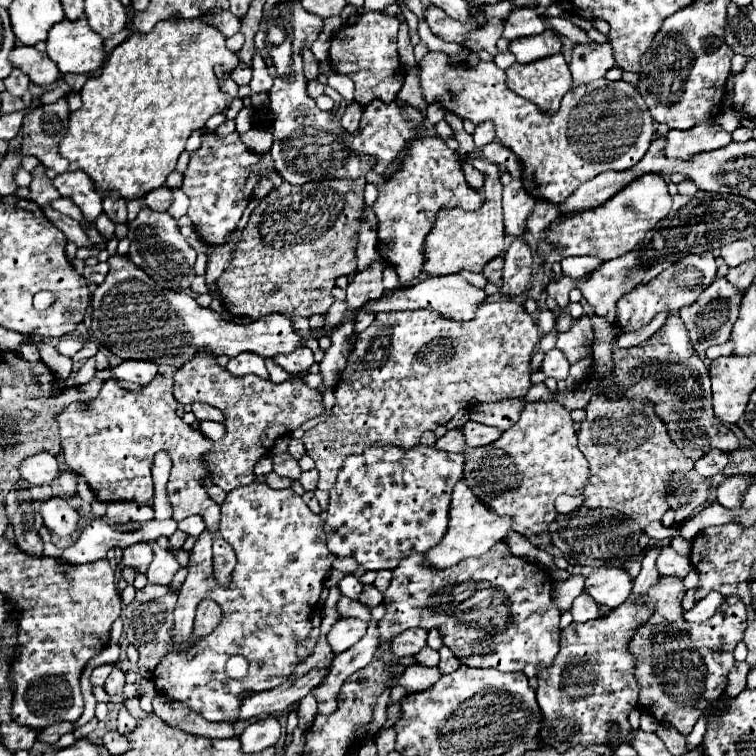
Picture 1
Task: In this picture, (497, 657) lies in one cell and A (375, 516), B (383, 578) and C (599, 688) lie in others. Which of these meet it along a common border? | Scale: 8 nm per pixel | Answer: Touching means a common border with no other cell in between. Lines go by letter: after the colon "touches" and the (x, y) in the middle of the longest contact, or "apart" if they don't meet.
A: touches (407, 556)
B: touches (390, 582)
C: touches (555, 655)

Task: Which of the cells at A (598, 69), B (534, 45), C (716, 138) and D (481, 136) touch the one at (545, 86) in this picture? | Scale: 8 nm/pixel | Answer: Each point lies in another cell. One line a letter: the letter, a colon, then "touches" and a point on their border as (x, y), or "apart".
A: touches (570, 74)
B: touches (538, 58)
C: apart
D: apart

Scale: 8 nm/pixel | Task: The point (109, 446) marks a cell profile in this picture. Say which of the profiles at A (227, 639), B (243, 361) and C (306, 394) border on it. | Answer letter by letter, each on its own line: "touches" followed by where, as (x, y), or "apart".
A: touches (218, 518)
B: apart
C: touches (206, 460)

